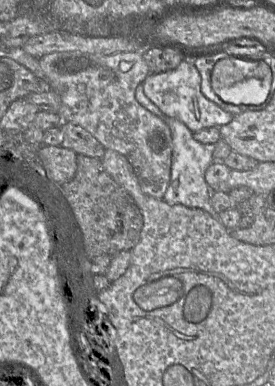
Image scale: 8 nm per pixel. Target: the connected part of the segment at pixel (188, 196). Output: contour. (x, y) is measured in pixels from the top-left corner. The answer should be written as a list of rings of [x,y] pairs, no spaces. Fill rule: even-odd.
[[[143,85],[135,90],[137,102],[145,109],[161,118],[170,127],[173,143],[171,178],[163,199],[170,205],[182,204],[190,208],[199,208],[213,217],[219,218],[211,204],[212,190],[205,180],[205,172],[213,163],[214,144],[203,144],[193,138],[193,132],[180,120],[165,115],[144,93]]]

